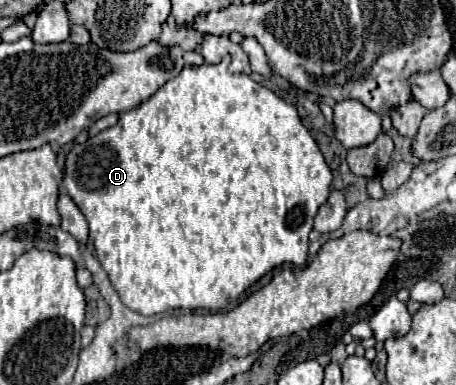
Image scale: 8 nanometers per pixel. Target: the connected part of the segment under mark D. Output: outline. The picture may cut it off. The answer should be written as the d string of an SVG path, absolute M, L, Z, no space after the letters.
M225 56L219 64L185 66L181 74L167 84L163 84L149 100L137 108L119 116L119 122L97 136L89 138L85 144L75 144L65 160L63 186L65 192L79 206L89 222L89 238L93 242L97 260L107 272L111 284L119 292L125 306L139 314L159 314L167 310L223 310L229 302L235 302L249 286L281 264L301 266L307 262L309 232L313 228L313 218L321 204L325 204L331 186L331 170L319 152L317 142L309 130L301 124L295 106L287 104L275 96L269 88L257 84L247 74L235 74L229 70L231 58Z

